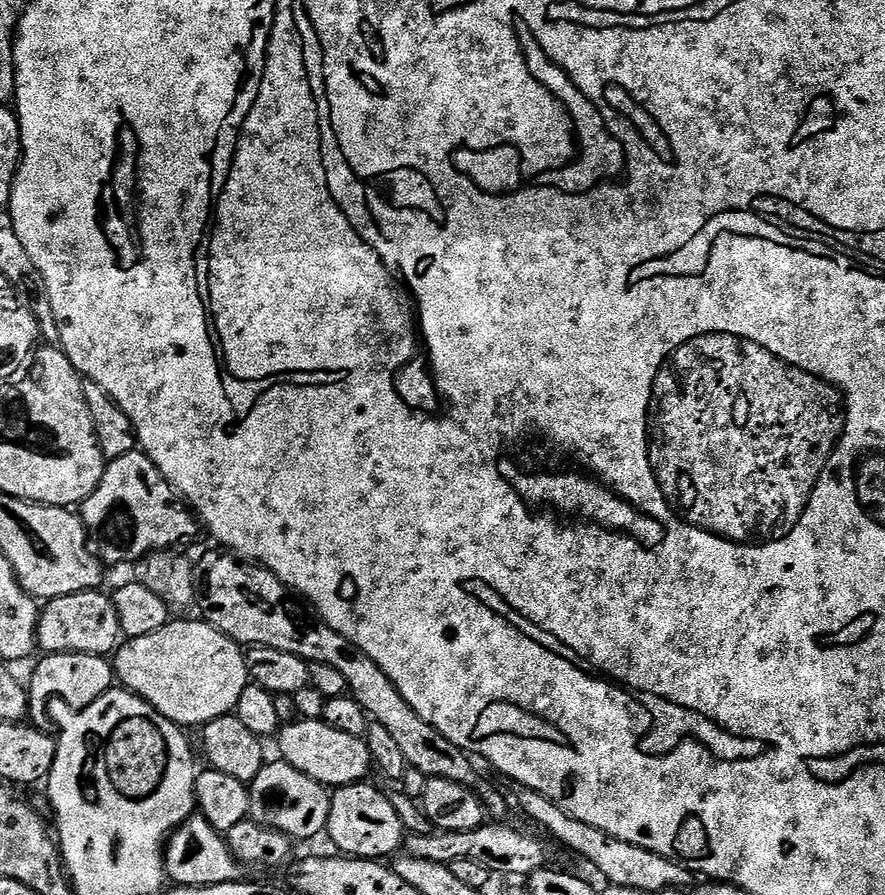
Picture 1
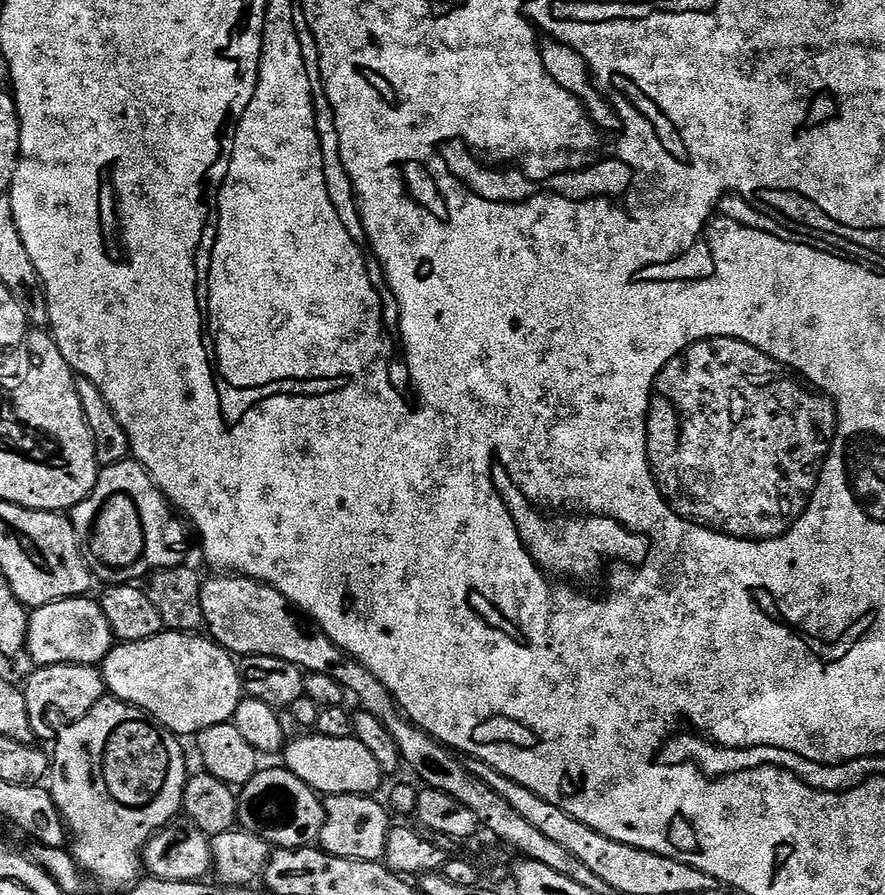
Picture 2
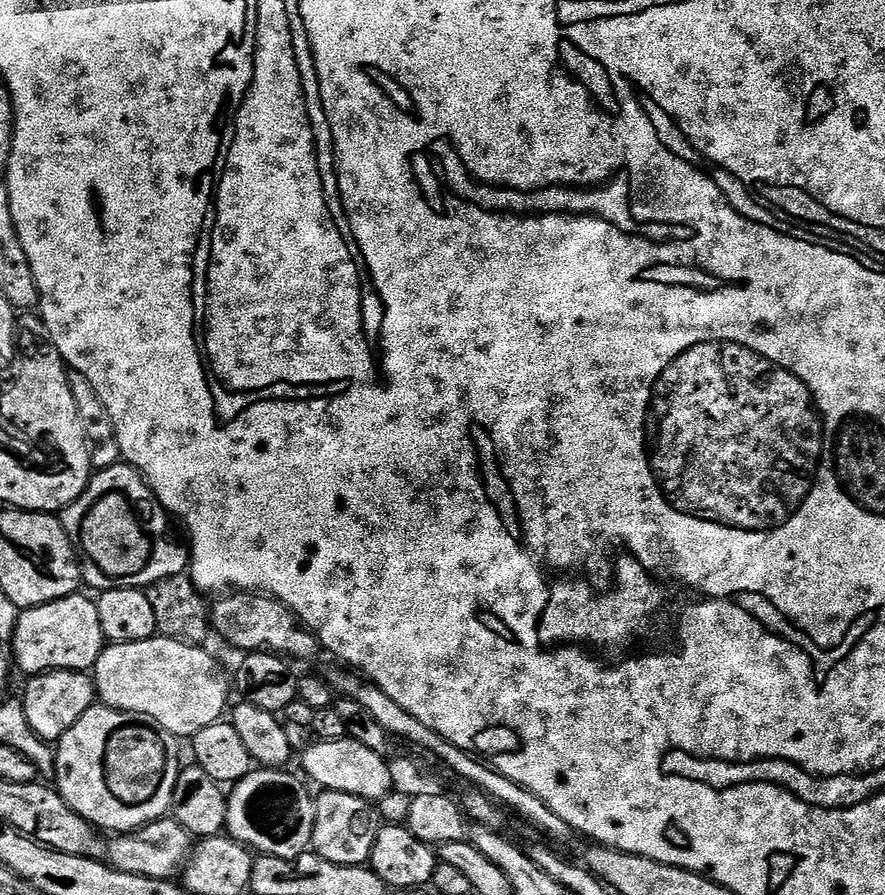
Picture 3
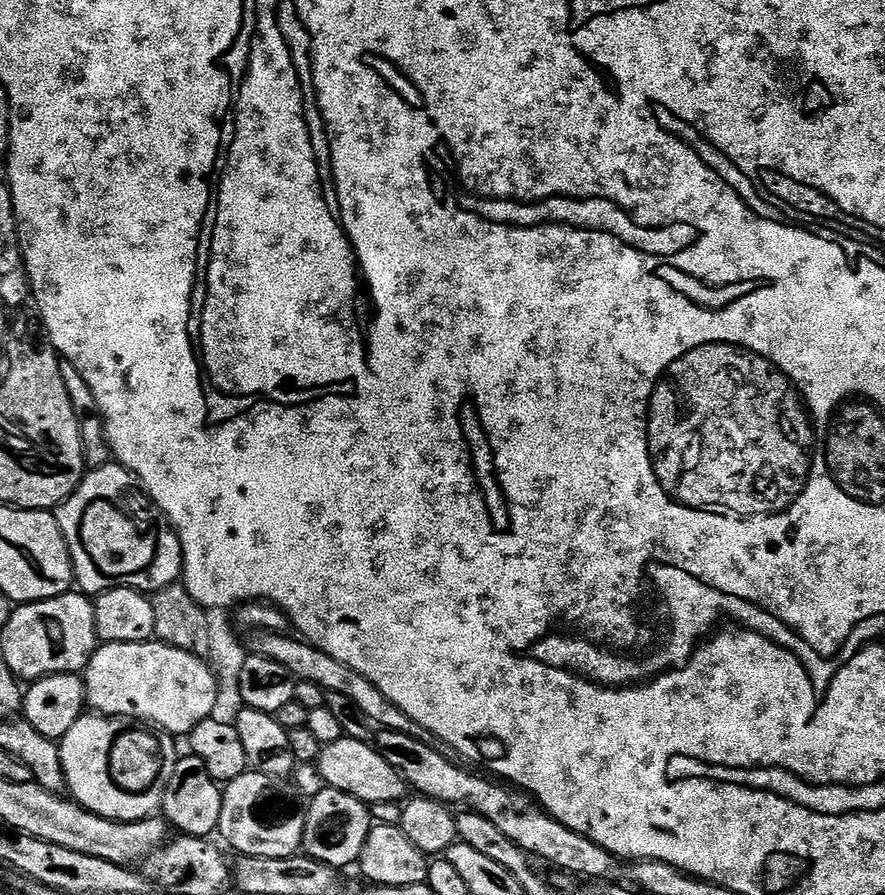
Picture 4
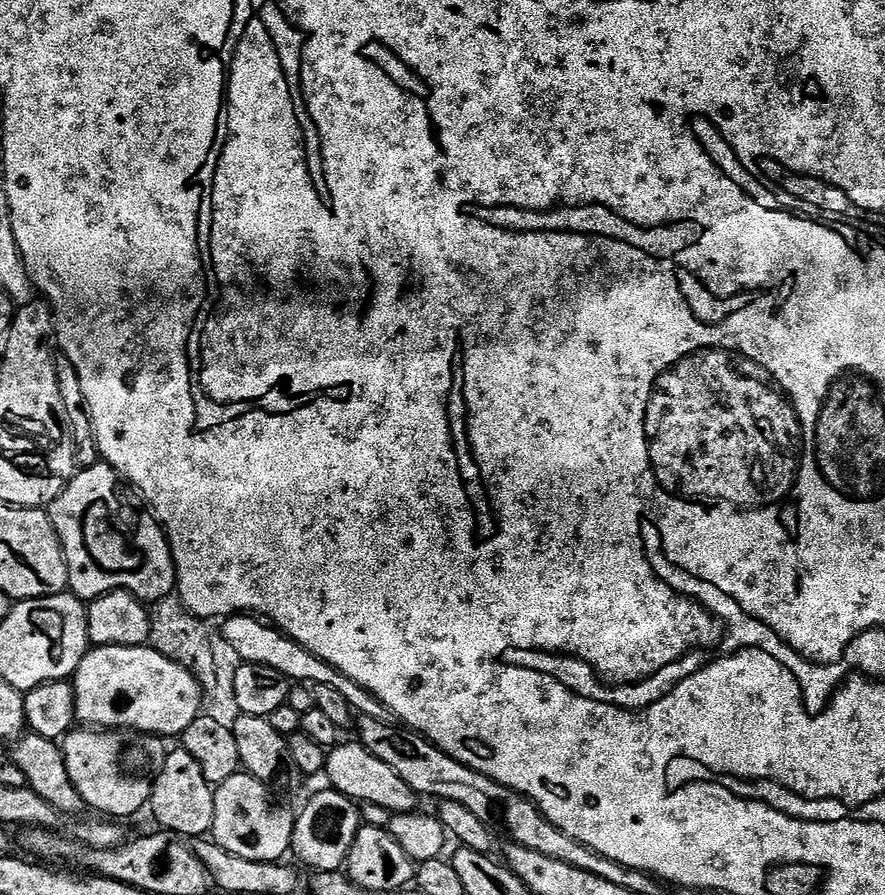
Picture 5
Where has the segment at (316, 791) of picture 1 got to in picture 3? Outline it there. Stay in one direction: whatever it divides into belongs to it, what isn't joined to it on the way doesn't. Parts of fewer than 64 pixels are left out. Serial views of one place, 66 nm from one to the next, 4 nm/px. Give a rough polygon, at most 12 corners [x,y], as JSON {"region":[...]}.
{"region":[[261,767],[227,793],[227,835],[260,856],[312,847],[316,801]]}

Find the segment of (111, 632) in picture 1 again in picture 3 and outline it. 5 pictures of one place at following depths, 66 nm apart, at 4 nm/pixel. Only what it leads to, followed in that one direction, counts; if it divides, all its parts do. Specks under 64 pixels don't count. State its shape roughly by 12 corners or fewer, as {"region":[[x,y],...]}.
{"region":[[84,594],[23,609],[15,667],[88,672],[105,647]]}

